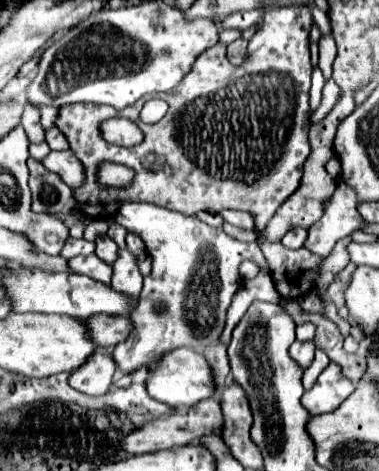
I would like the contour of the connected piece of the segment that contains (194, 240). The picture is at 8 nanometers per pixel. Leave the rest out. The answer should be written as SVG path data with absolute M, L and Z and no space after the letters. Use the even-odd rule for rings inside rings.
M124 203L116 213L116 221L140 235L152 257L152 271L144 277L144 289L140 293L144 299L130 317L134 331L128 341L114 347L118 369L124 375L140 369L148 371L172 349L204 349L216 343L226 323L226 309L240 287L238 265L244 259L262 259L258 243L236 241L222 229L202 223L198 217L188 217L158 205ZM154 303L166 305L166 311L160 315L154 313Z

